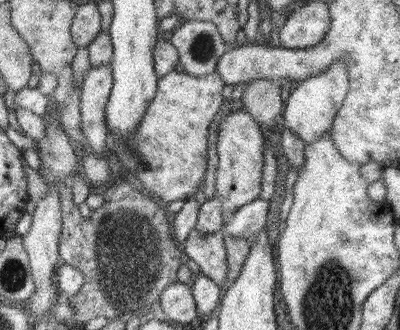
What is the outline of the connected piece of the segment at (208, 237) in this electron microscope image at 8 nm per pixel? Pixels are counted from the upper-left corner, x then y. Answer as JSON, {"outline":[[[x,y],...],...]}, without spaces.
{"outline":[[[191,230],[185,242],[183,252],[185,258],[192,259],[199,266],[201,274],[211,278],[215,284],[224,291],[227,282],[227,254],[224,246],[224,234],[201,234],[197,230]]]}

